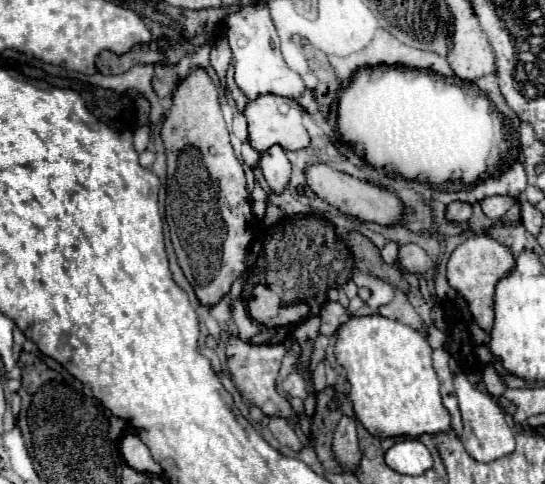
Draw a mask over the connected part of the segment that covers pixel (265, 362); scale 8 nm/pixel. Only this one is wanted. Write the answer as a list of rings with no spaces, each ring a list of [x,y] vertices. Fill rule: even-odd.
[[[230,336],[226,342],[226,366],[232,374],[232,382],[238,388],[238,392],[242,394],[242,398],[252,404],[258,406],[266,416],[280,416],[280,418],[292,418],[294,410],[290,406],[288,400],[284,400],[278,392],[276,392],[276,376],[280,370],[280,362],[284,356],[286,348],[284,344],[248,344],[244,340],[240,340],[238,336]]]

